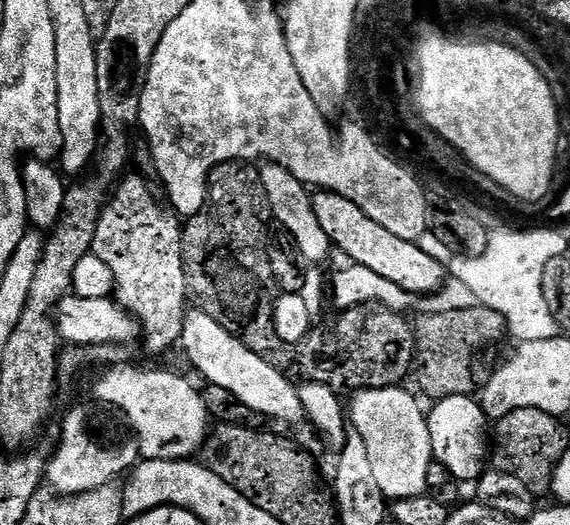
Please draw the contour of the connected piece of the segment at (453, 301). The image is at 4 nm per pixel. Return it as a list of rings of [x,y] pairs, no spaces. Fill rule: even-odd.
[[[353,263],[337,273],[334,279],[334,299],[337,305],[343,307],[343,310],[346,311],[352,306],[371,303],[383,305],[386,309],[401,314],[414,311],[416,315],[444,314],[447,311],[467,310],[478,305],[478,300],[469,287],[454,277],[446,278],[437,292],[419,295],[404,291],[403,288],[396,286],[396,283],[391,283],[383,276],[377,275],[371,268]]]

